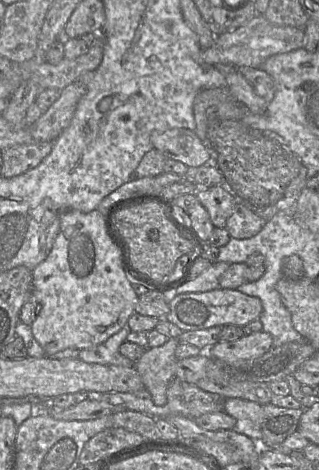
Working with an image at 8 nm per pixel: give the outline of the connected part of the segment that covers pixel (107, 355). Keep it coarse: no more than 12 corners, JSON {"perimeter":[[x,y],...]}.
{"perimeter":[[126,326],[104,343],[78,350],[86,363],[135,368],[122,356]]}

